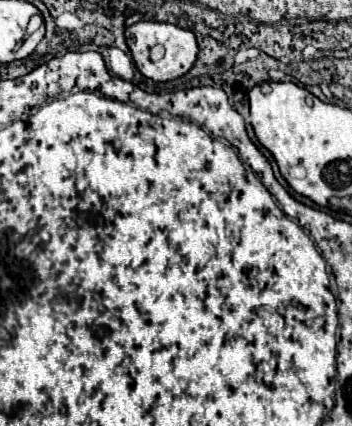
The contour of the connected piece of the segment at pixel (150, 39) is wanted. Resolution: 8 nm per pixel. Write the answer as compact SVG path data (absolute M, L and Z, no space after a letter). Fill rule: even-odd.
M136 22L126 30L126 44L130 48L132 60L136 64L136 68L150 80L154 82L168 82L168 80L176 80L180 76L184 76L196 62L196 54L198 54L198 46L196 46L196 38L190 30L178 28L174 24L166 24L166 22ZM154 46L162 46L164 48L164 56L160 60L152 60L150 58L150 50Z

